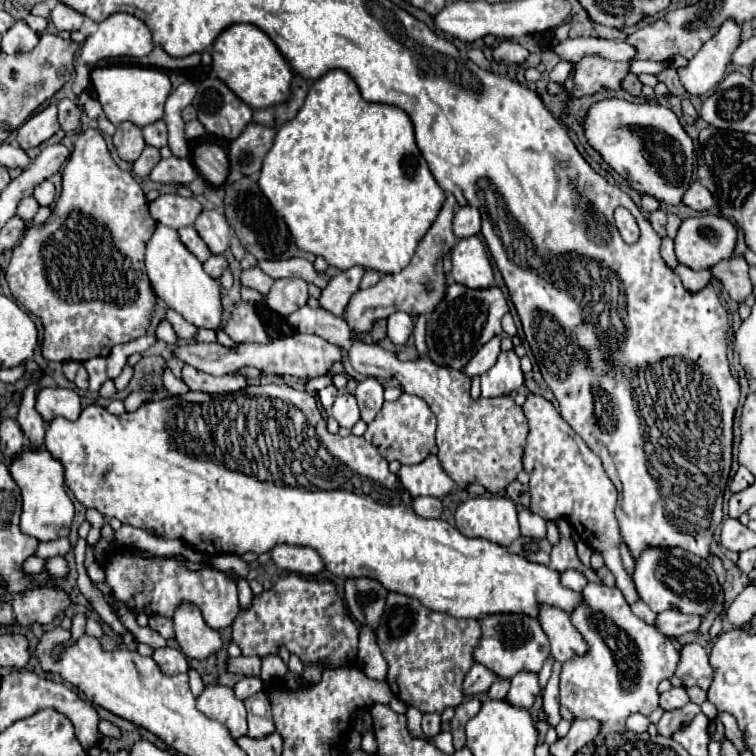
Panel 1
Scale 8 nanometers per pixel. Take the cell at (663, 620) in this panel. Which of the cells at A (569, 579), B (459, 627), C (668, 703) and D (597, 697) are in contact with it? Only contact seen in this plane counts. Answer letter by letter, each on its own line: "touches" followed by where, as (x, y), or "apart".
A: apart
B: apart
C: apart
D: touches (660, 632)

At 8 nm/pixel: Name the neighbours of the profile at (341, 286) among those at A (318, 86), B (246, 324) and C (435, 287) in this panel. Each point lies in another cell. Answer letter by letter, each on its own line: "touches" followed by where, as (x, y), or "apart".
A: touches (354, 266)
B: apart
C: touches (349, 301)

